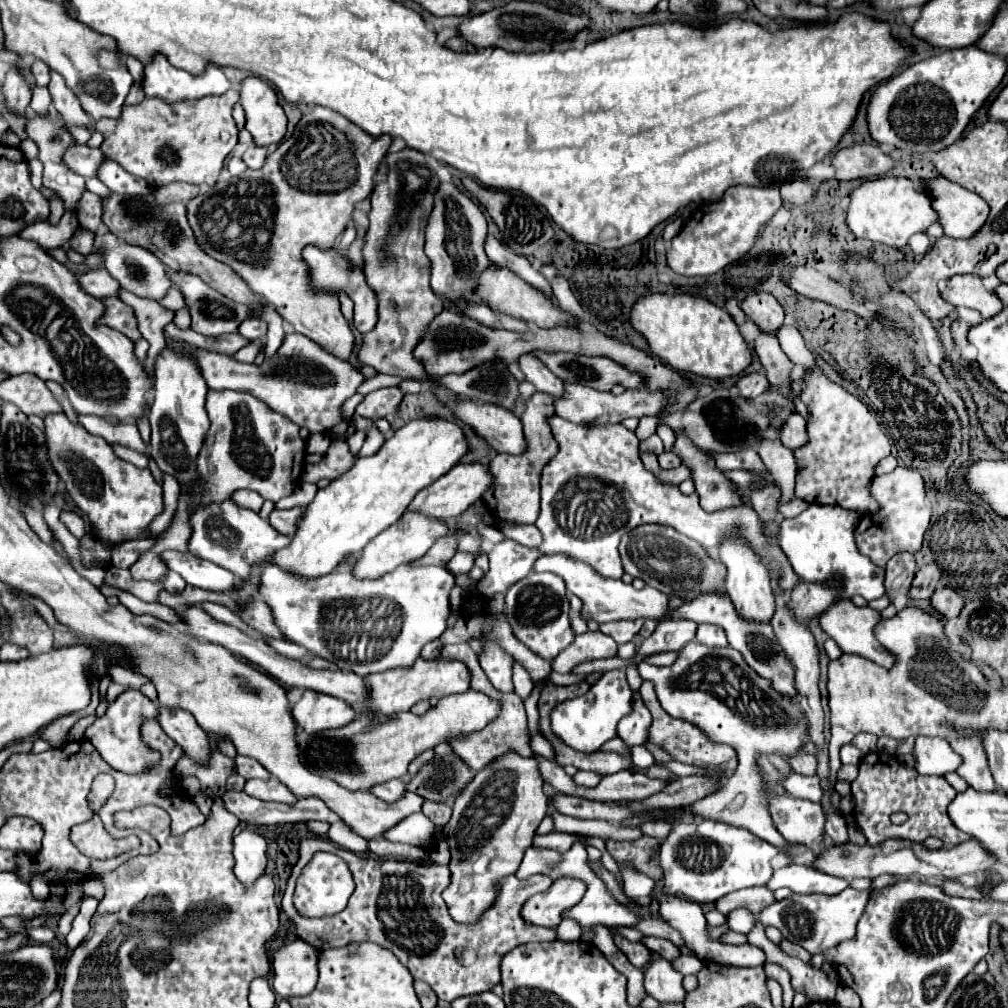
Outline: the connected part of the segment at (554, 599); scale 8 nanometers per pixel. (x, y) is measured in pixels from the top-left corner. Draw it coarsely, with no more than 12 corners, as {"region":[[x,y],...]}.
{"region":[[533,571],[509,587],[515,637],[543,659],[575,637],[565,581]]}

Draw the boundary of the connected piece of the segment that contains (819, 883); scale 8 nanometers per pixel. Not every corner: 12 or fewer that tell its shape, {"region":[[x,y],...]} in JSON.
{"region":[[813,867],[777,869],[769,889],[841,893],[849,883]]}

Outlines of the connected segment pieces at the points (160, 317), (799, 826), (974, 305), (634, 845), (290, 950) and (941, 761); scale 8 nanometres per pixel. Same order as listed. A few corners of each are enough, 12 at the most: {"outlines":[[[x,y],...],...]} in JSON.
{"outlines":[[[119,289],[119,299],[133,307],[139,331],[151,343],[145,369],[165,347],[163,327],[175,311],[157,301]],[[771,795],[779,833],[821,855],[825,809],[791,795]],[[973,273],[951,277],[941,295],[985,319],[1003,309],[997,293]],[[653,837],[609,841],[615,861],[631,861],[647,877],[661,881],[657,859],[661,841]],[[305,941],[272,956],[273,991],[309,995],[319,979],[319,951]],[[917,737],[921,775],[945,775],[961,757],[941,737]]]}

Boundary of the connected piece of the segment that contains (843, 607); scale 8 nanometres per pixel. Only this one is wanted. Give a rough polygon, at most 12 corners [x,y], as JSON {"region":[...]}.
{"region":[[851,599],[819,615],[843,653],[859,653],[889,669],[893,655],[873,637],[881,617]]}

